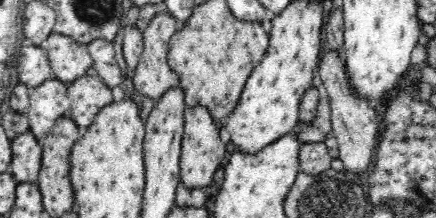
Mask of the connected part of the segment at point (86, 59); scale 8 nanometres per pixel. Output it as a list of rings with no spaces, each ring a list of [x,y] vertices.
[[[53,32],[41,47],[47,51],[54,78],[67,85],[92,67],[86,44],[79,44],[67,35]]]

